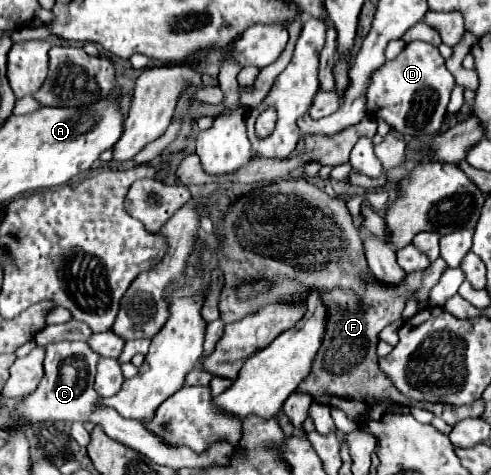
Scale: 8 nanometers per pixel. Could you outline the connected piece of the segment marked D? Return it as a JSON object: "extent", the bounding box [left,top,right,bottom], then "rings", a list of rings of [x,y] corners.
{"extent":[367,41,455,135],"rings":[[[411,41],[393,61],[387,61],[373,73],[367,87],[367,115],[381,115],[401,135],[435,135],[443,127],[453,87],[455,79],[447,71],[445,59],[441,57],[439,49],[423,41]]]}

